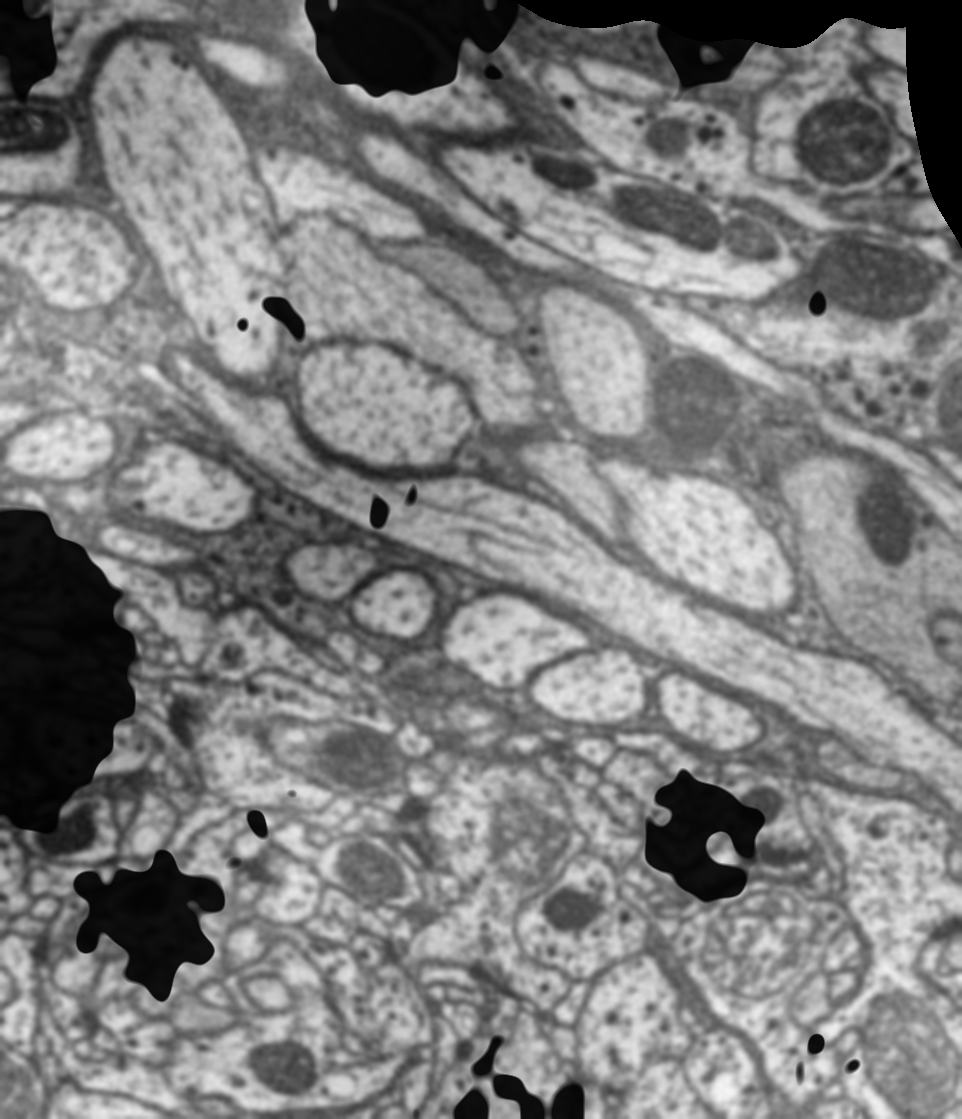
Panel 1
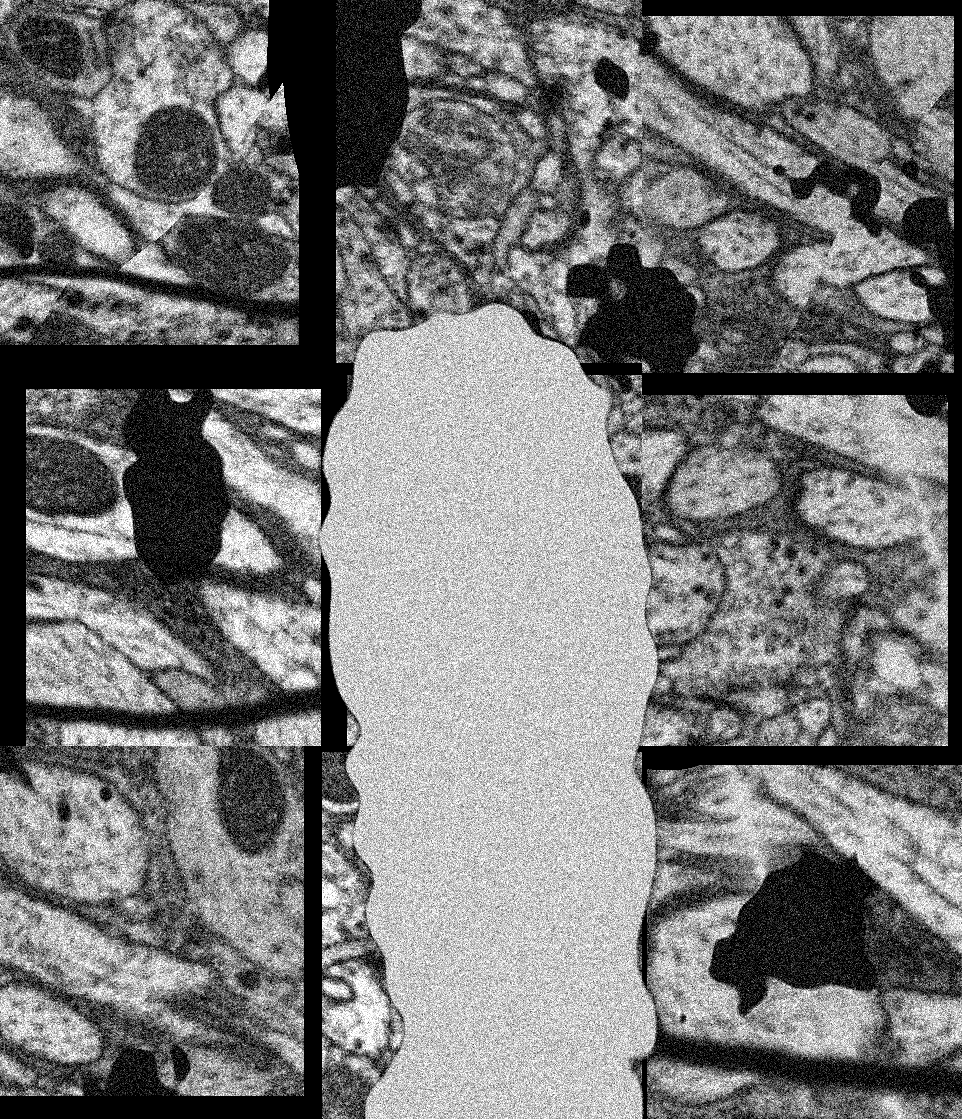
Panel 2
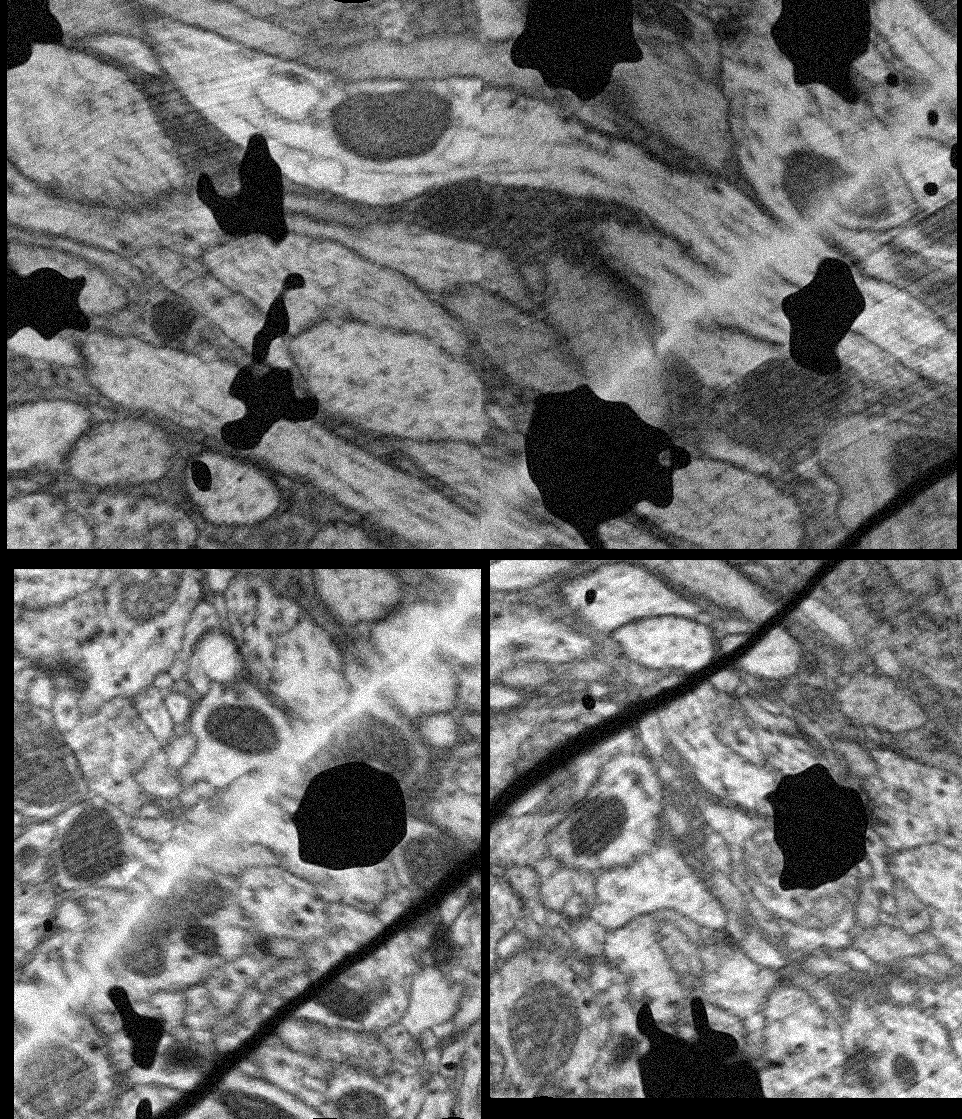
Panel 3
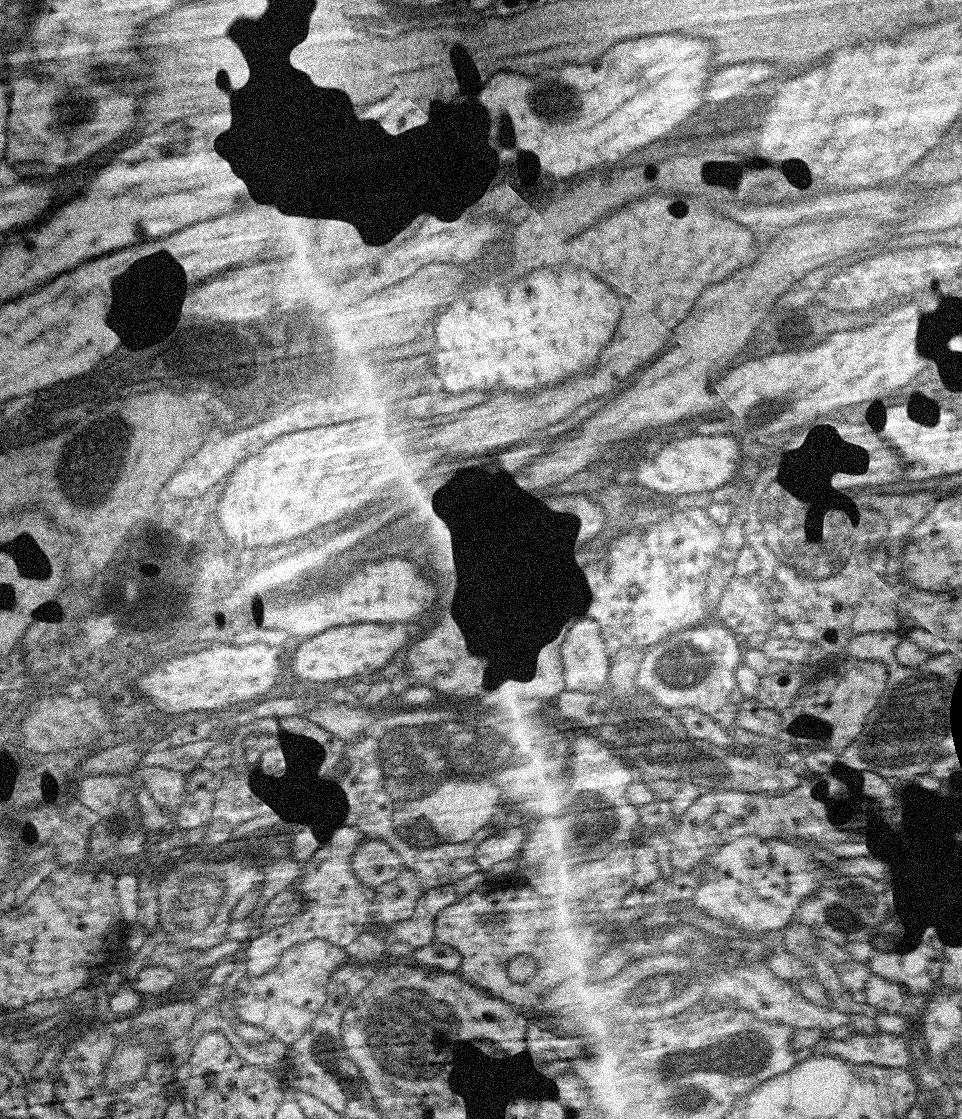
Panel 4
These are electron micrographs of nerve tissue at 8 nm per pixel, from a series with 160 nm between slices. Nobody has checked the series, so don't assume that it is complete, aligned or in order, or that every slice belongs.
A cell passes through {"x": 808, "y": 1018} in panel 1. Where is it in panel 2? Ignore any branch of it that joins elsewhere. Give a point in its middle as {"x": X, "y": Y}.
{"x": 511, "y": 235}

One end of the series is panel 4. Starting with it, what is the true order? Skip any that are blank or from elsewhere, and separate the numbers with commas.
4, 3, 2, 1

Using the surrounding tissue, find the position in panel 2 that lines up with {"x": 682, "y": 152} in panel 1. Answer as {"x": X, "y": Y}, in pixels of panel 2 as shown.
{"x": 30, "y": 151}

